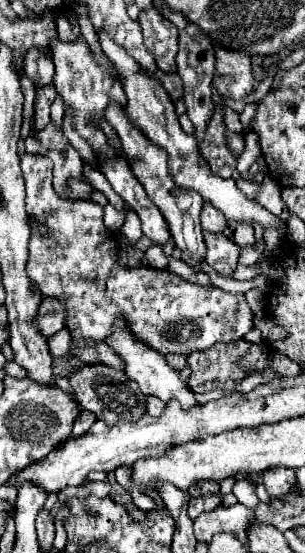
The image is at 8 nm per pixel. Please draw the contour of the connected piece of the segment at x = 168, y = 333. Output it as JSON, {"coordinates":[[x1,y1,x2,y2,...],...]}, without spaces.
{"coordinates":[[26,151,20,153,22,159,22,175,26,181,26,211,30,217,36,217,48,225,48,237,42,237,38,231,32,229,30,237,30,257,28,257,28,277,34,281,34,285,40,289,42,295,54,295,60,297,68,307,66,325,72,331,72,341,80,339,94,339,104,341,116,319,124,317,130,331,138,335,140,341,146,341,162,355,166,353,182,353,188,355,192,351,208,349,218,341,238,341,242,339,252,327,254,313,248,307,244,295,226,293,220,287,214,285,196,285,186,283,178,275,166,271,166,269,150,269,149,266,142,269,128,269,120,267,116,263,119,248,121,245,114,239,110,231,106,231,102,223,102,207,94,201,84,199,60,199,56,197,52,189,52,163,46,157,28,155]]}

